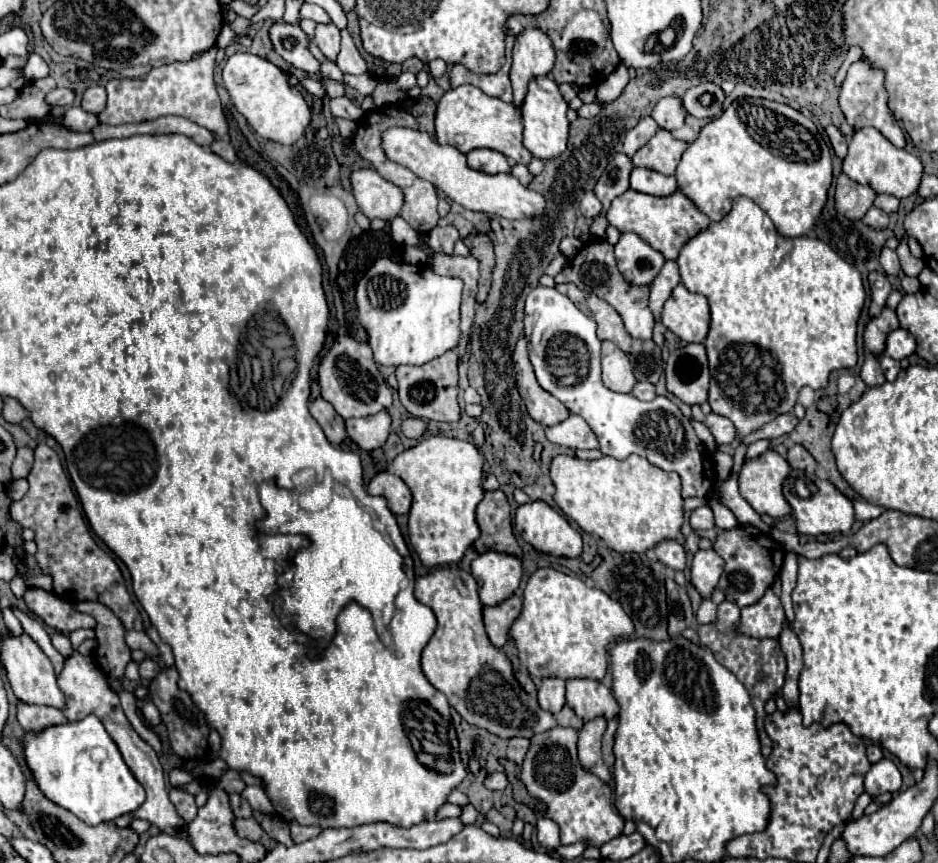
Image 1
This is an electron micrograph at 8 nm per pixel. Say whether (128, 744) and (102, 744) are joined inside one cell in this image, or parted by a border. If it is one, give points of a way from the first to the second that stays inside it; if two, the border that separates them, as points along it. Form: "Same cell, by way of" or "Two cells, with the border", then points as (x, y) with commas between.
Two cells, with the border (68, 722), (80, 721), (91, 714), (95, 715), (103, 723), (107, 733), (117, 744), (133, 777), (143, 786), (146, 793), (144, 803), (130, 815)

